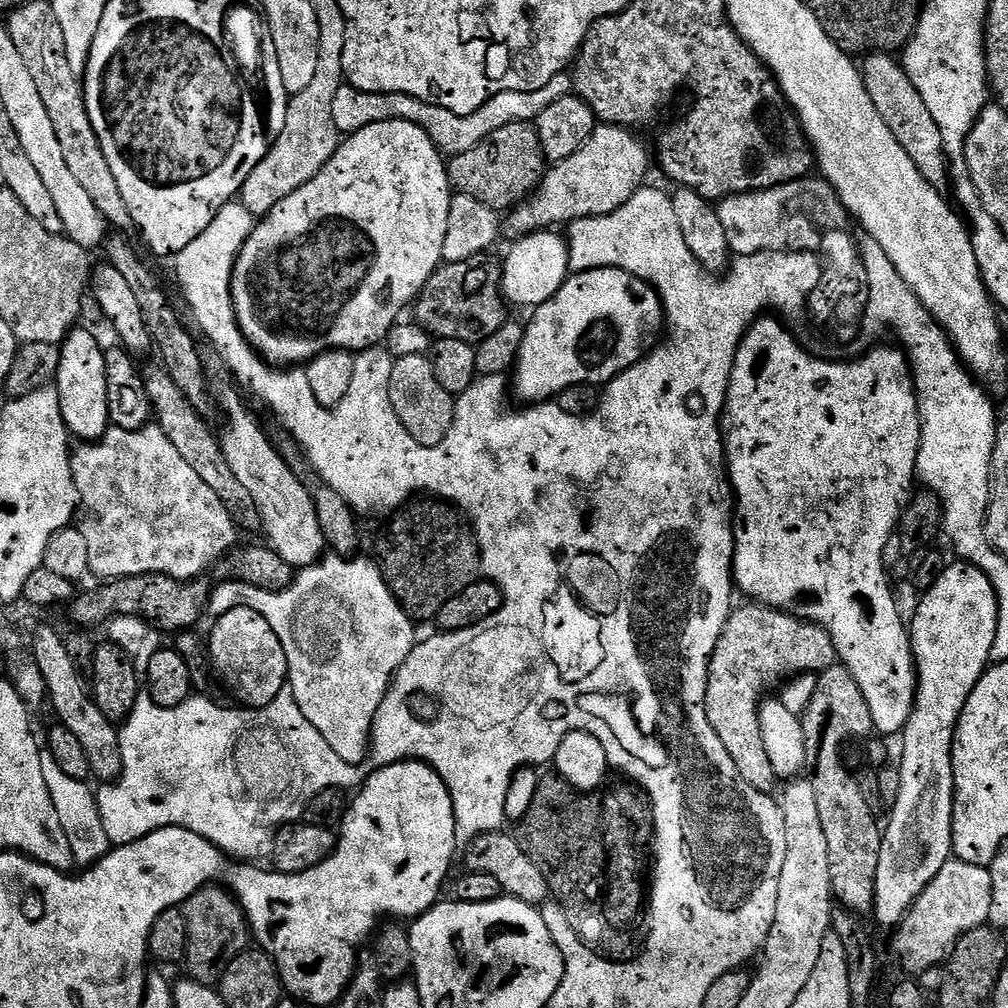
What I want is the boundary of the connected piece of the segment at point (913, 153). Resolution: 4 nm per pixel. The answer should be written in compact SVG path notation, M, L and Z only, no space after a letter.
M870 52L863 57L862 75L866 94L870 94L870 102L874 102L874 110L882 114L882 122L890 126L890 134L898 138L898 146L910 154L910 162L918 166L918 174L930 182L930 186L941 190L950 184L950 165L944 153L942 130L938 130L938 122L934 122L930 110L926 110L926 102L922 102L922 94L910 82L903 63L895 55L887 52Z

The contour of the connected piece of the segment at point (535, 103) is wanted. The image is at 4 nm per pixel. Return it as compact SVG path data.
M562 71L554 78L550 78L550 82L542 86L542 90L494 94L494 98L490 98L478 110L474 110L474 114L459 116L442 106L422 102L413 96L389 92L363 92L345 82L338 90L338 94L334 94L334 126L341 134L351 134L366 126L374 126L374 122L391 120L414 122L414 126L422 126L422 130L430 134L434 146L441 154L451 158L458 154L466 154L466 150L474 150L478 142L490 138L490 134L494 134L494 130L502 130L502 126L510 126L514 122L523 124L535 122L538 114L546 110L546 106L554 106L558 98L566 98L573 95L573 92L571 75L567 71Z

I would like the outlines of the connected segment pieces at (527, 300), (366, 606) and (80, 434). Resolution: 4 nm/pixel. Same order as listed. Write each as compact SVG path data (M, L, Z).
M536 230L531 234L519 237L516 245L502 260L501 287L509 305L521 304L527 310L535 310L563 286L570 275L568 266L568 241L556 230Z
M325 555L312 567L299 569L292 585L282 590L279 598L273 599L269 593L244 586L239 589L239 603L246 608L258 609L266 622L270 622L270 630L278 634L278 642L282 642L282 650L286 650L287 687L294 694L294 702L298 702L298 710L306 714L310 726L314 726L314 730L326 738L330 750L334 750L342 762L360 766L370 756L372 723L378 714L378 706L382 706L396 671L416 647L418 635L412 617L406 614L386 586L379 563L375 559L356 559Z
M84 326L68 332L60 344L60 361L54 386L60 395L60 409L64 424L77 441L91 442L100 439L110 427L106 402L105 349L96 341L97 333Z

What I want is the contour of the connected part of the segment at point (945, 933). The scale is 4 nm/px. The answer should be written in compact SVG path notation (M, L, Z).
M957 858L949 860L946 866L942 866L942 870L938 870L934 882L930 882L930 886L926 886L926 890L922 890L922 894L914 902L914 906L894 929L896 937L892 940L892 948L896 951L896 956L900 959L901 966L908 971L905 973L921 974L929 971L929 969L943 965L947 961L954 945L966 933L988 924L991 901L992 873L987 867L968 865Z

